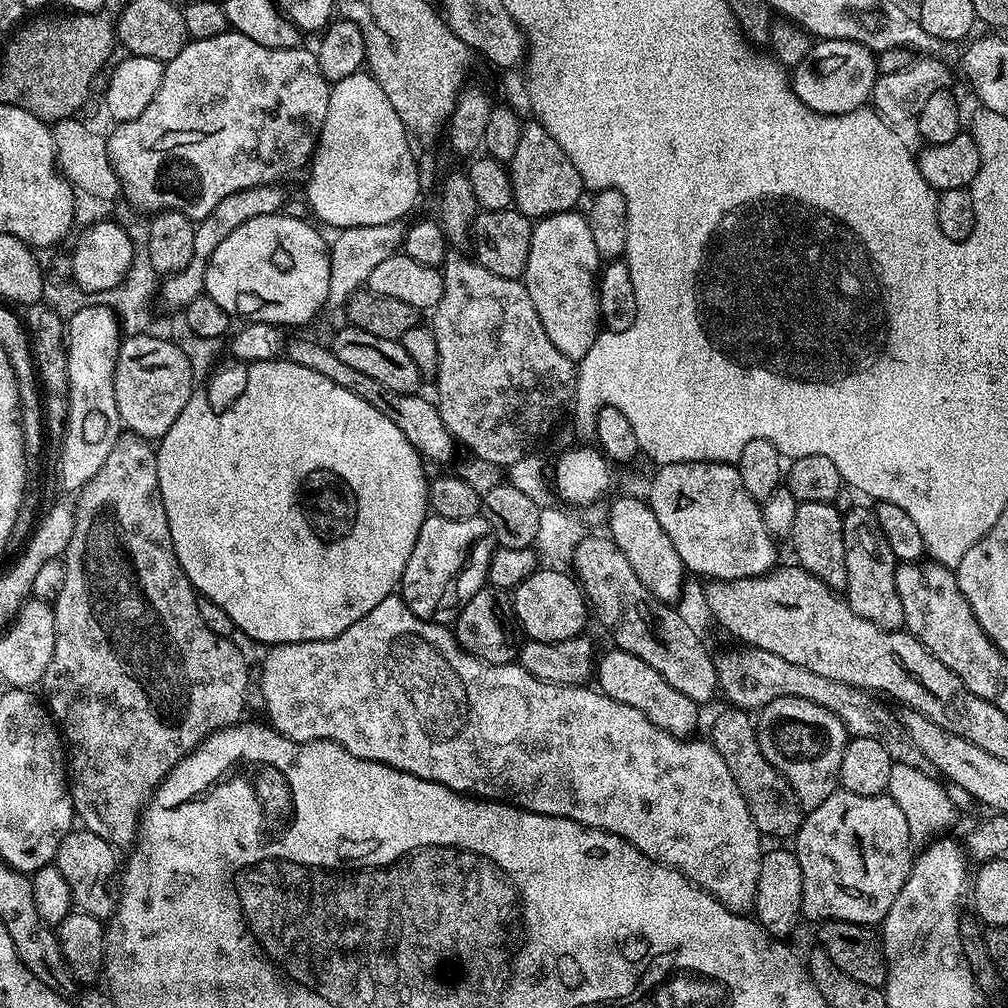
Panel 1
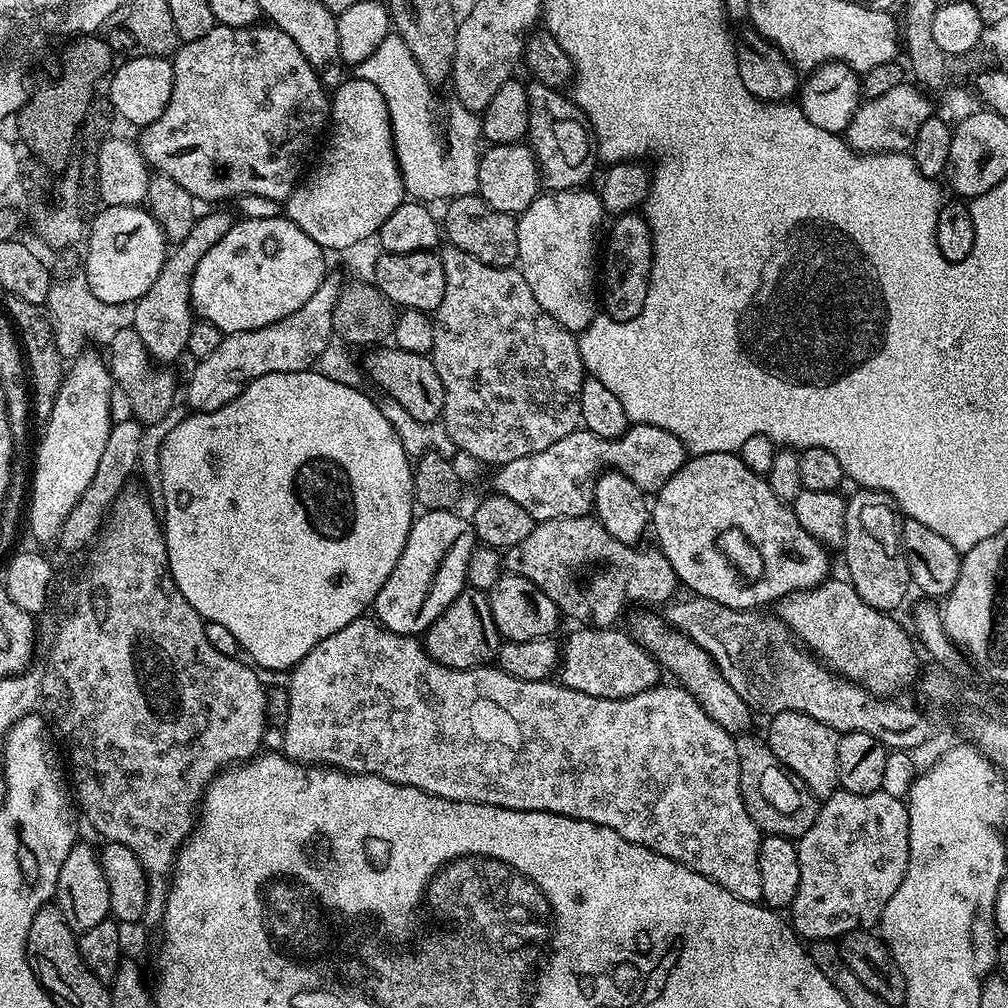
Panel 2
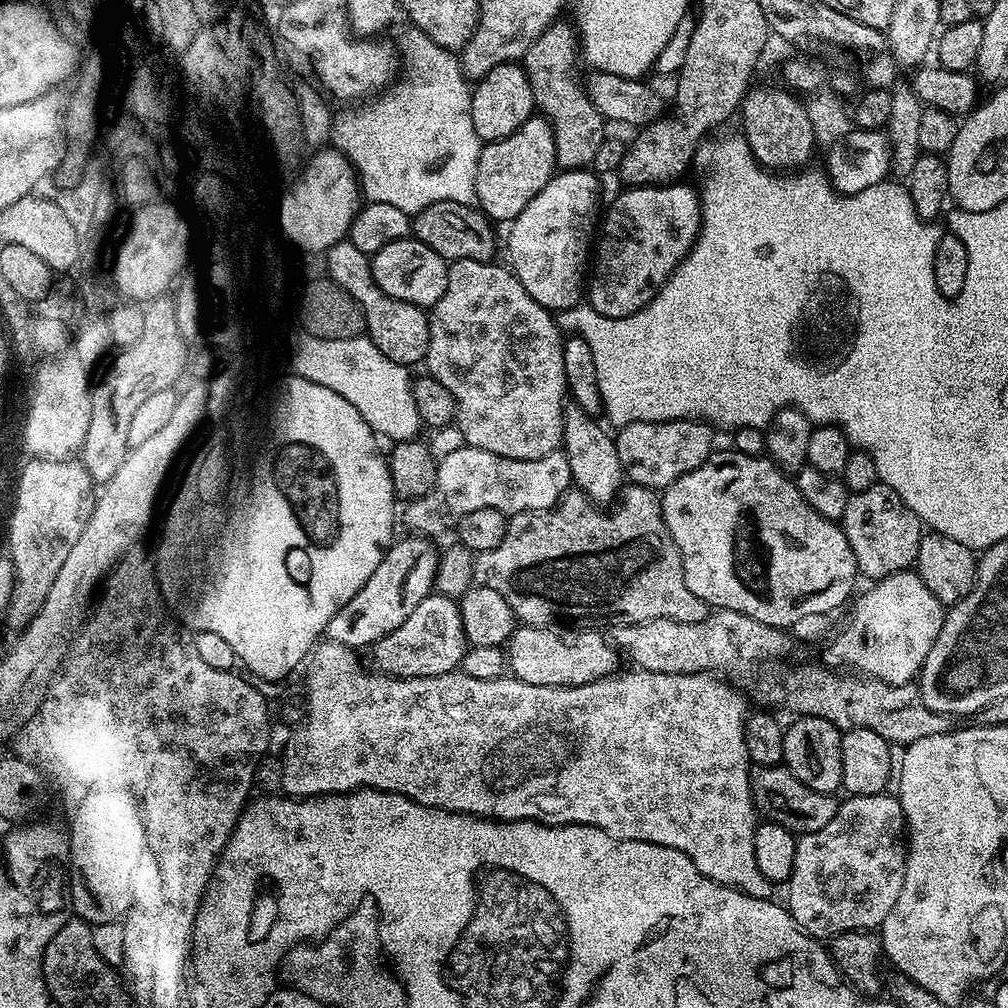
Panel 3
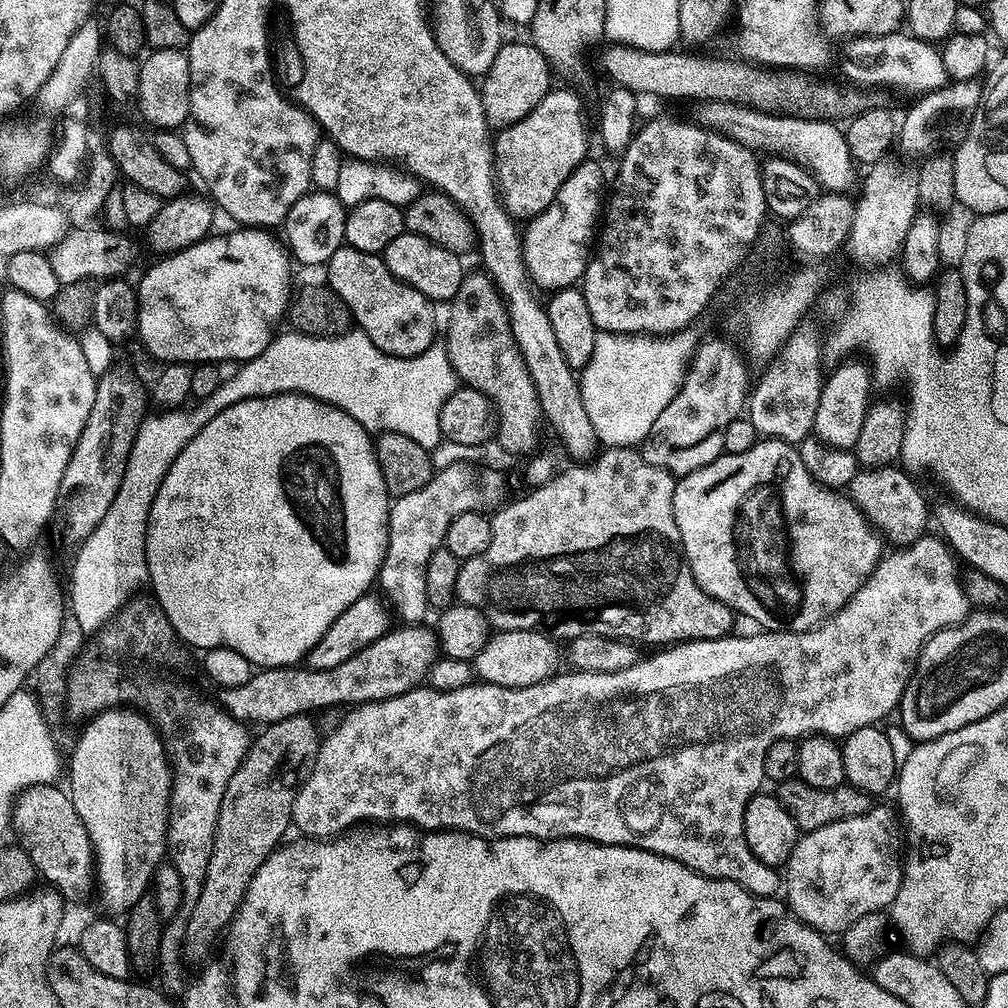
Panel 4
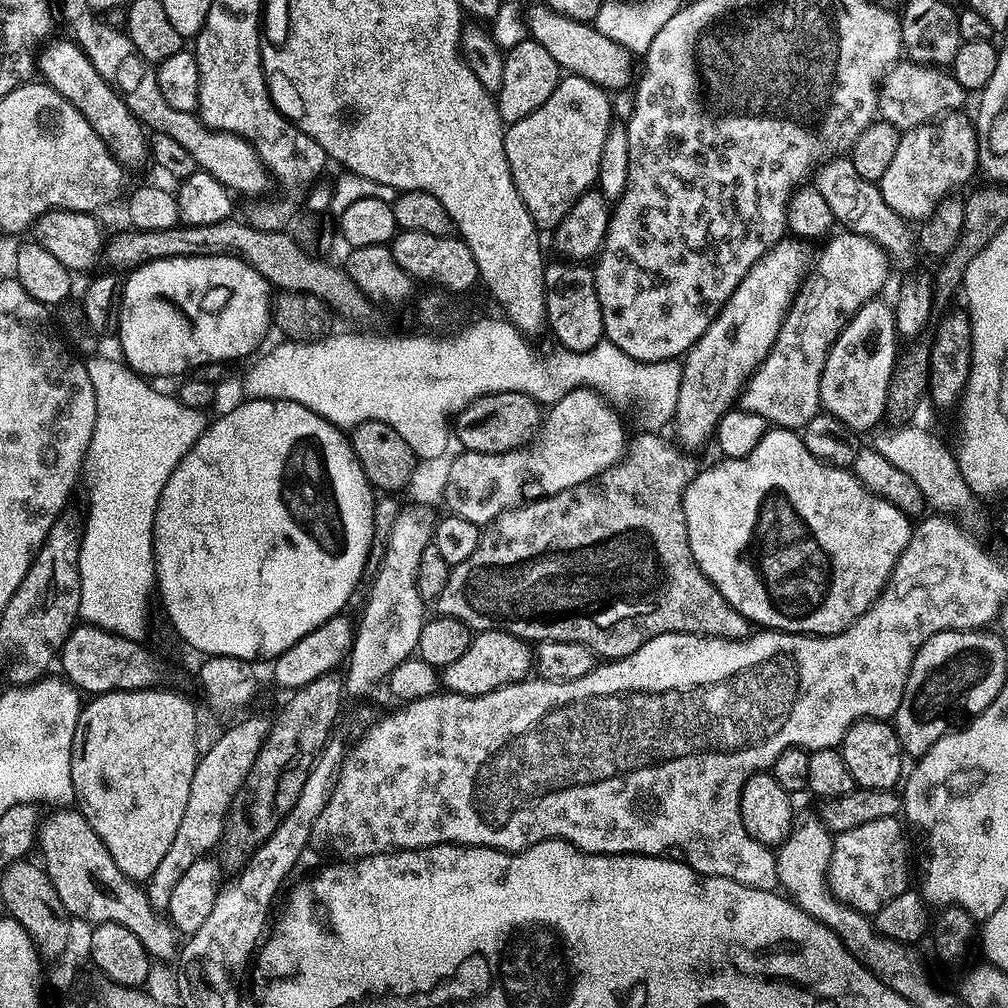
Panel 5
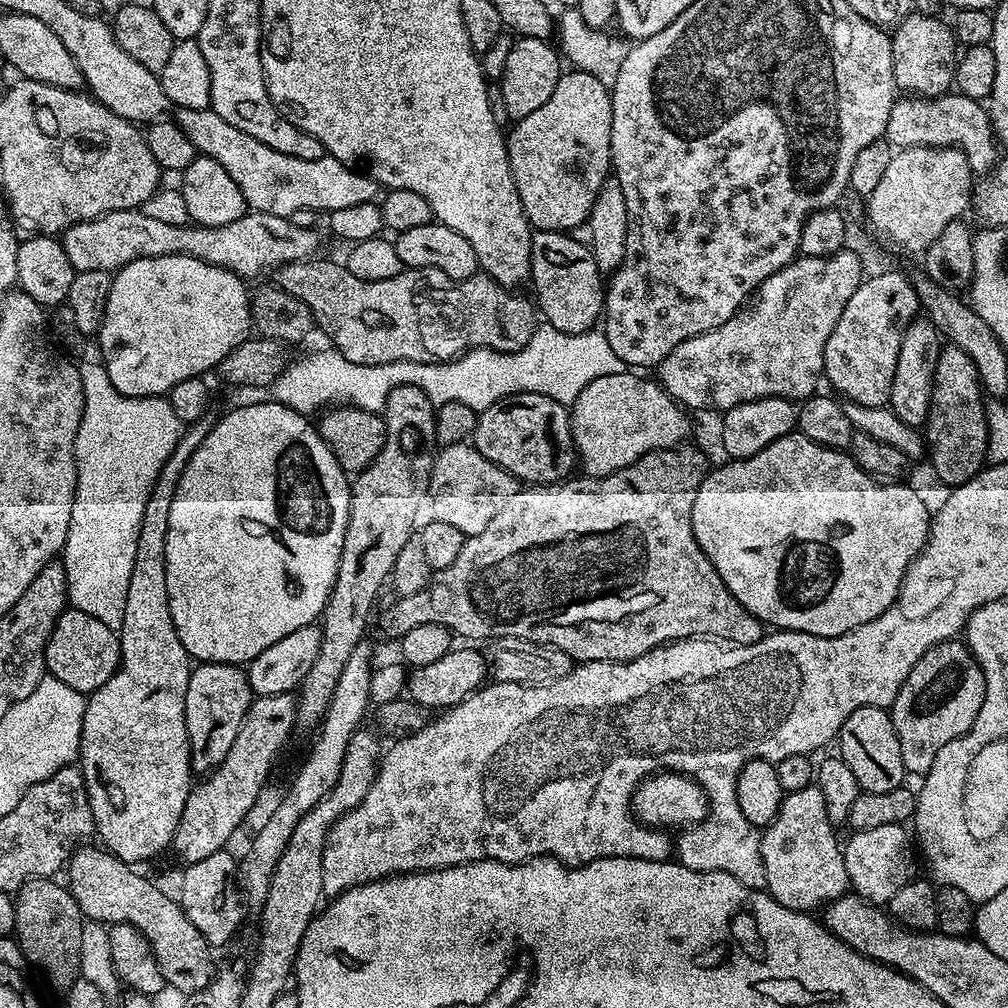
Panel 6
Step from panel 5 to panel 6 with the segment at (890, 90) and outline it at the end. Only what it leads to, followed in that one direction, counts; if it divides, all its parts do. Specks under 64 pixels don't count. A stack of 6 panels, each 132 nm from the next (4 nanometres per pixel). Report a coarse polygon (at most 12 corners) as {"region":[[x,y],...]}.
{"region":[[959,94],[897,99],[893,149],[955,148],[973,173],[998,163],[990,112]]}

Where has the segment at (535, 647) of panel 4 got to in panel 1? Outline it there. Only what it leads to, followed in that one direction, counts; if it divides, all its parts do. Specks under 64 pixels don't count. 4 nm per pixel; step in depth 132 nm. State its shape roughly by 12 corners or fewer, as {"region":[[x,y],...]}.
{"region":[[611,651],[599,691],[677,738],[691,737],[701,705],[654,666]]}

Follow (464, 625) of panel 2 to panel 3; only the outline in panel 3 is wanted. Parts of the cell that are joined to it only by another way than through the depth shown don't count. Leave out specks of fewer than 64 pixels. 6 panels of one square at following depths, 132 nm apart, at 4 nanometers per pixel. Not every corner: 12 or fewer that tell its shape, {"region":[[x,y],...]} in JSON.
{"region":[[433,594],[374,645],[402,680],[446,676],[469,647],[459,603]]}

